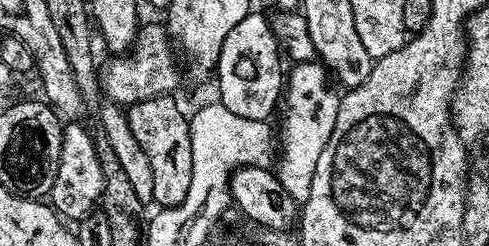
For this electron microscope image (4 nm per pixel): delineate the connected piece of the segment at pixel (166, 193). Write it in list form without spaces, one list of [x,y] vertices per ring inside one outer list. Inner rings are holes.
[[[175,96],[155,97],[139,101],[127,106],[128,123],[134,139],[138,139],[142,151],[146,151],[146,159],[150,159],[150,171],[154,171],[154,191],[152,201],[157,206],[169,209],[182,199],[186,199],[186,191],[190,191],[190,175],[192,174],[192,148],[190,147],[189,118],[184,117]]]

